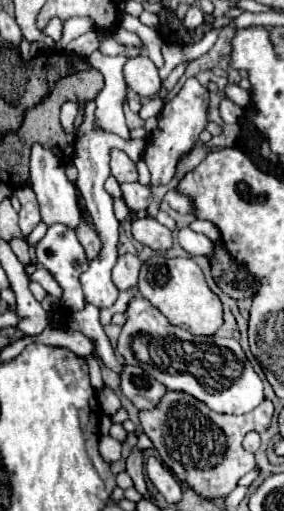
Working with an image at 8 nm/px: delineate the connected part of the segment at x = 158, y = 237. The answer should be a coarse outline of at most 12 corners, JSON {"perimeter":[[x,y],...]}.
{"perimeter":[[133,216],[135,240],[153,250],[171,248],[171,230],[151,216]]}

